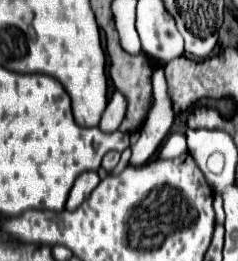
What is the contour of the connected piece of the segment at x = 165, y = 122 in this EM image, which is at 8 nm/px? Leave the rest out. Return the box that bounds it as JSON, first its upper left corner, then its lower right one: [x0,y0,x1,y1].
[130,67,174,166]

